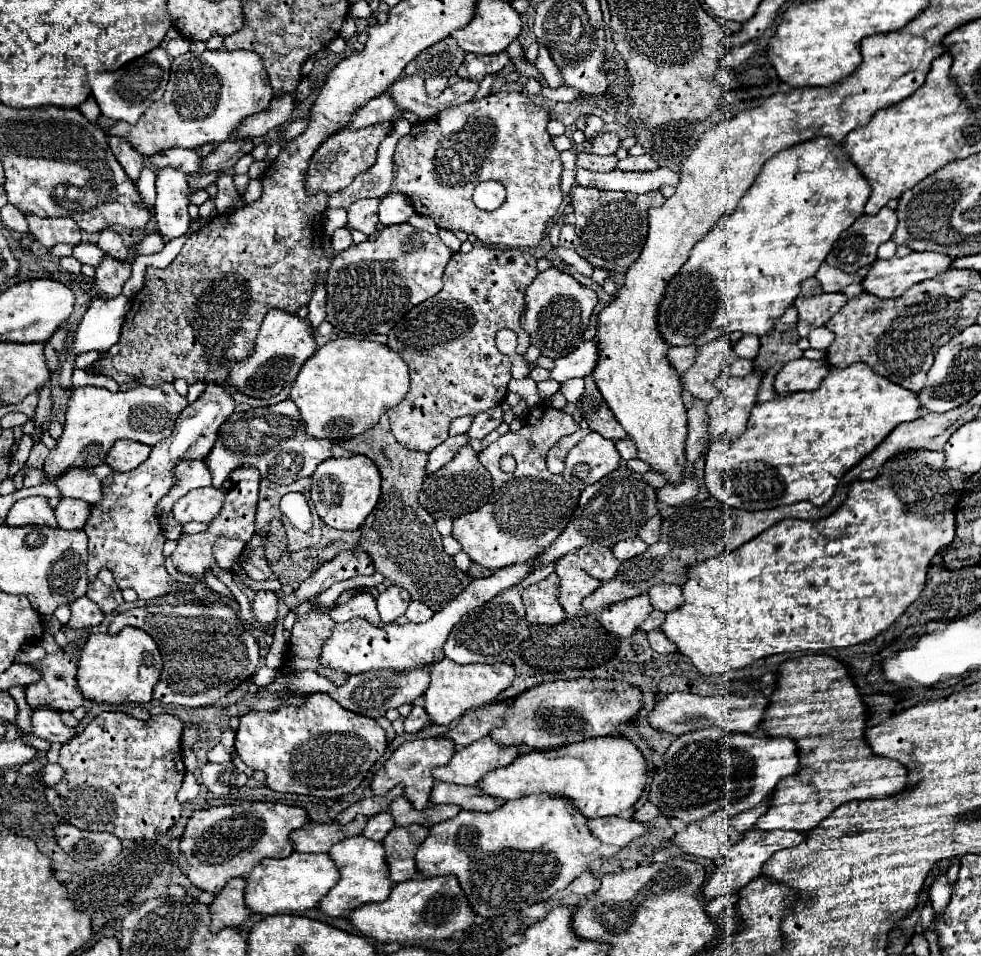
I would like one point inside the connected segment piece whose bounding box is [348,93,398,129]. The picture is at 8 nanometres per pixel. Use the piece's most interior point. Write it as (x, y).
(383, 108)

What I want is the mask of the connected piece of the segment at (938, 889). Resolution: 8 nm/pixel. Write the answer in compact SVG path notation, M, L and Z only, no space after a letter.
M940 873L940 877L932 883L930 887L930 899L932 899L932 907L934 907L934 913L939 915L942 913L942 907L948 905L950 901L950 881L946 877L946 873Z

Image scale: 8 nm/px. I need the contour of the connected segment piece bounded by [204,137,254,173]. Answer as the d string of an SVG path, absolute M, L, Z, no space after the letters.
M250 137L246 139L228 139L216 147L214 153L210 153L204 159L204 171L220 173L224 169L230 169L238 163L238 159L254 149L254 143Z

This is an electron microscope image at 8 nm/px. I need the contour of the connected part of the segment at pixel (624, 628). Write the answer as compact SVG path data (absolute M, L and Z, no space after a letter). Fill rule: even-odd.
M638 595L614 605L608 605L600 613L600 623L606 631L618 635L618 637L630 637L640 623L652 613L650 597Z

